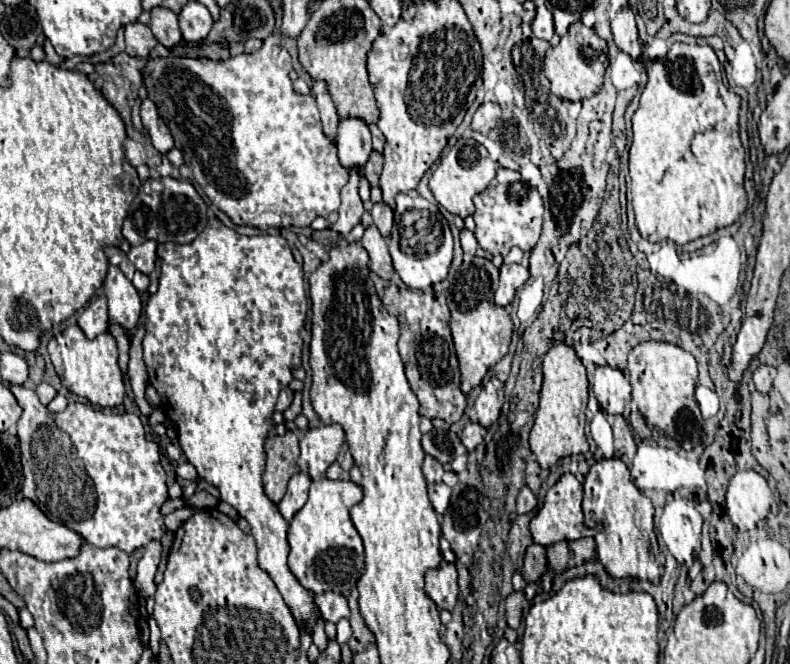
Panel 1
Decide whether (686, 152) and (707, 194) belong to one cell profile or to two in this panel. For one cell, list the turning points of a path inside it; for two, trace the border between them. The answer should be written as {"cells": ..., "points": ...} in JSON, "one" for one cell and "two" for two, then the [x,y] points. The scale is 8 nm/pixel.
{"cells":"one","points":[[699,174]]}

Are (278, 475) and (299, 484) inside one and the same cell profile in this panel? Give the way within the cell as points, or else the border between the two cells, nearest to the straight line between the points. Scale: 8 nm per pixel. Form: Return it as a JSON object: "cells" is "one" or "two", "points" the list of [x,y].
{"cells":"two","points":[[278,505],[278,503],[285,497],[287,486],[289,480],[291,479],[291,476],[300,471]]}

